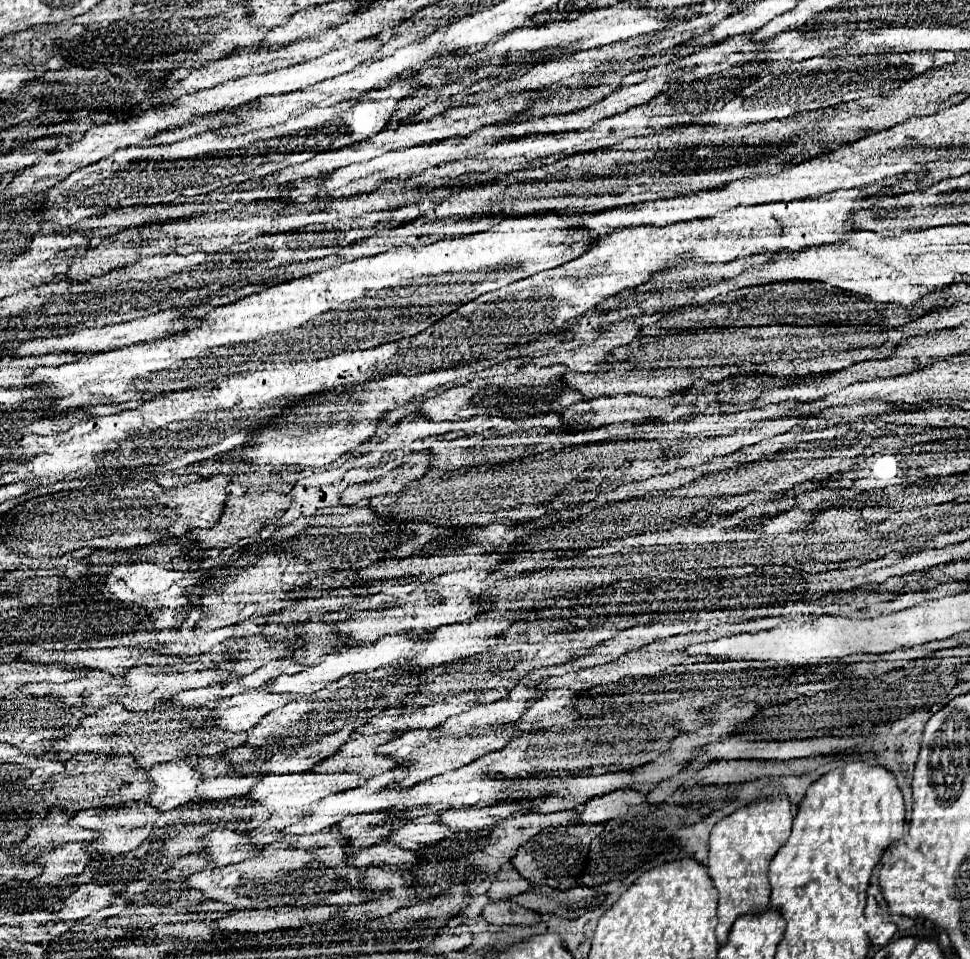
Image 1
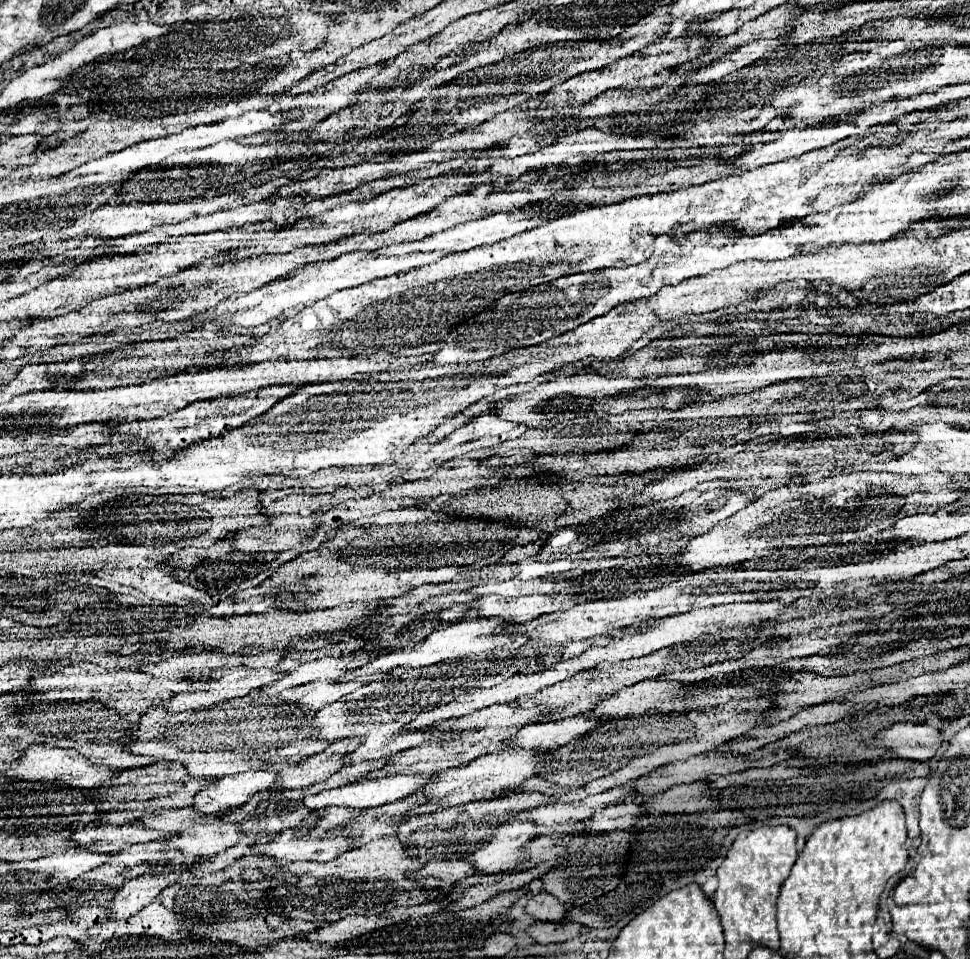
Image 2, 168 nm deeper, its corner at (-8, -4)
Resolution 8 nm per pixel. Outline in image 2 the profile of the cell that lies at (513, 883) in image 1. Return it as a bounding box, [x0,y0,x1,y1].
[527,892,569,922]

